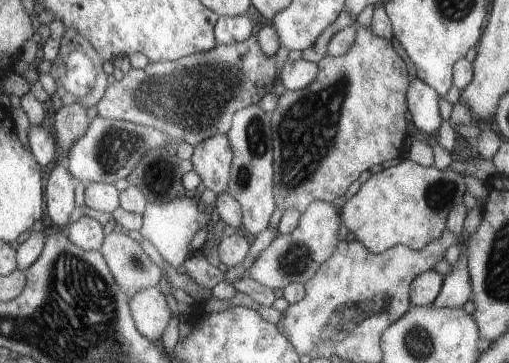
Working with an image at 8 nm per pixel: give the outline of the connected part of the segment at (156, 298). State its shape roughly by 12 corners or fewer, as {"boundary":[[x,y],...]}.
{"boundary":[[157,287],[129,297],[141,335],[159,341],[169,307]]}

